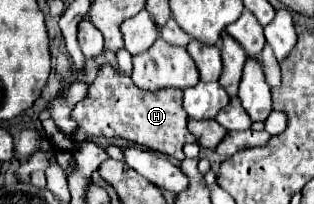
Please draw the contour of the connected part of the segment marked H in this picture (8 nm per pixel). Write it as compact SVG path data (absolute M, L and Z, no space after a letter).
M103 65L99 69L97 79L89 87L89 93L83 101L75 105L75 121L79 129L75 131L75 139L91 139L91 137L121 137L131 143L139 143L153 151L165 153L179 161L185 159L183 145L193 143L195 139L187 131L187 113L183 111L183 91L181 89L159 89L159 91L143 91L133 85L129 75L117 73L111 65Z

